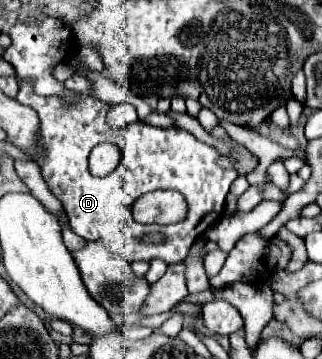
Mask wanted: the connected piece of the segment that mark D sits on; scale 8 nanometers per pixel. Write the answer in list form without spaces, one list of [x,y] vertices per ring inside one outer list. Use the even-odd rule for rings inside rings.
[[[81,76],[67,78],[65,88],[77,94],[77,104],[67,106],[63,104],[61,96],[37,96],[29,84],[21,84],[17,102],[33,108],[39,116],[37,136],[43,156],[37,158],[37,164],[49,190],[61,200],[69,216],[71,230],[83,240],[101,238],[115,254],[121,254],[129,262],[151,262],[155,258],[163,260],[165,264],[183,262],[195,238],[205,236],[205,232],[217,220],[221,220],[221,210],[225,208],[225,198],[229,186],[237,178],[237,172],[221,168],[217,164],[217,148],[197,140],[183,128],[157,128],[143,122],[135,122],[119,130],[107,126],[105,116],[111,104],[91,98],[89,86]],[[99,142],[111,142],[121,150],[119,166],[105,178],[95,178],[87,168],[87,156]],[[153,190],[177,190],[183,194],[189,204],[189,216],[167,226],[135,222],[131,212],[133,202]],[[149,232],[163,232],[167,236],[165,244],[143,244],[141,236]]]

